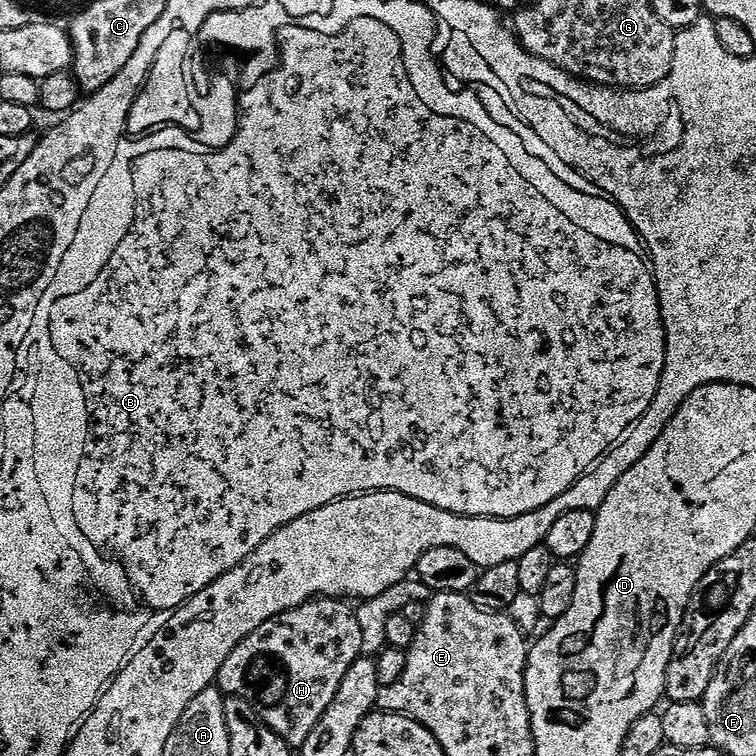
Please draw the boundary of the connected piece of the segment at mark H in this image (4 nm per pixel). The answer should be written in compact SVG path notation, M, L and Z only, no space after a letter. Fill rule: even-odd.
M317 598L307 600L296 608L286 610L262 626L251 629L240 643L233 647L230 658L218 669L218 687L225 696L246 698L256 708L256 712L294 750L304 745L310 738L310 730L318 726L318 718L326 714L326 706L334 702L346 670L360 659L363 650L361 627L356 617L356 608L340 598Z

